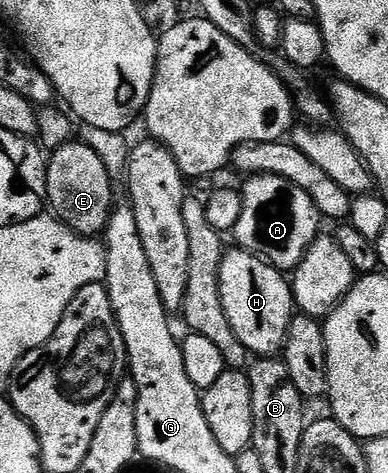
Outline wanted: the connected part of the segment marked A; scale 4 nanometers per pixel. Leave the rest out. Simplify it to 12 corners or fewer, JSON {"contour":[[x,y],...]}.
{"contour":[[280,176],[241,187],[241,249],[292,272],[319,237],[316,204]]}

